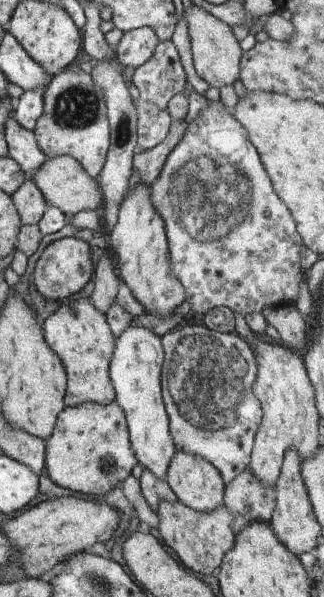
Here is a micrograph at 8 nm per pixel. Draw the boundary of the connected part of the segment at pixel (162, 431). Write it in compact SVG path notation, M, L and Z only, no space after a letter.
M130 323L114 339L109 374L116 390L115 402L125 413L131 444L138 462L155 476L165 479L169 463L176 454L177 448L171 436L169 415L161 388L163 364L164 348L161 337L152 330L137 323Z

